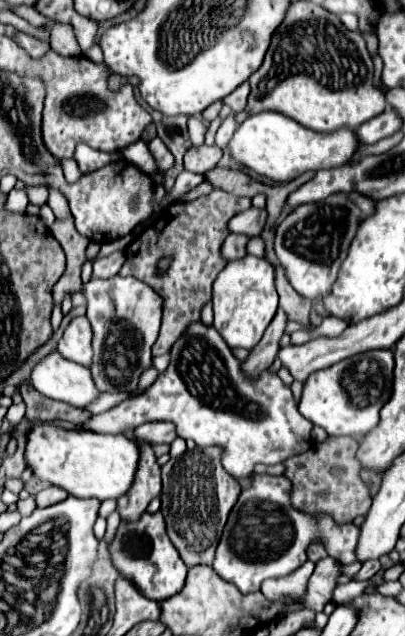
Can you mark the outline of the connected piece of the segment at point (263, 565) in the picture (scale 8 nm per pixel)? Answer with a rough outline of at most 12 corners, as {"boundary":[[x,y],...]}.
{"boundary":[[251,474],[213,570],[241,592],[323,542],[353,564],[359,528],[291,506],[285,476]]}

